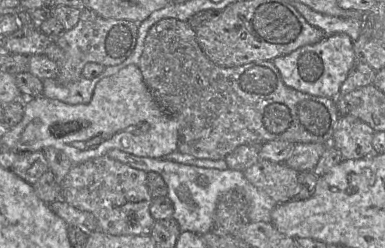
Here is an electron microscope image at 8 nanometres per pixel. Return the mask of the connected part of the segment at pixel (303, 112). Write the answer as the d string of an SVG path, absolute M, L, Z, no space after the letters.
M174 18L162 19L149 29L138 67L155 101L177 123L177 151L198 159L224 159L241 145L273 140L326 144L333 137L340 117L334 99L313 96L286 86L272 61L255 61L230 68L214 64L200 48L195 29L188 22Z

